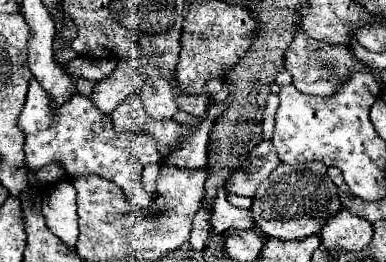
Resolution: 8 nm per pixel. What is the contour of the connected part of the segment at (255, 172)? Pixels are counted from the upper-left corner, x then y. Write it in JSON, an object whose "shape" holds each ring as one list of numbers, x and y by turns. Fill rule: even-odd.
{"shape":[[270,140,260,142,248,156,248,162,242,164,234,176,226,182,226,190,240,196,254,196,258,186,272,174,272,170,280,164,278,154,274,152,274,146]]}

